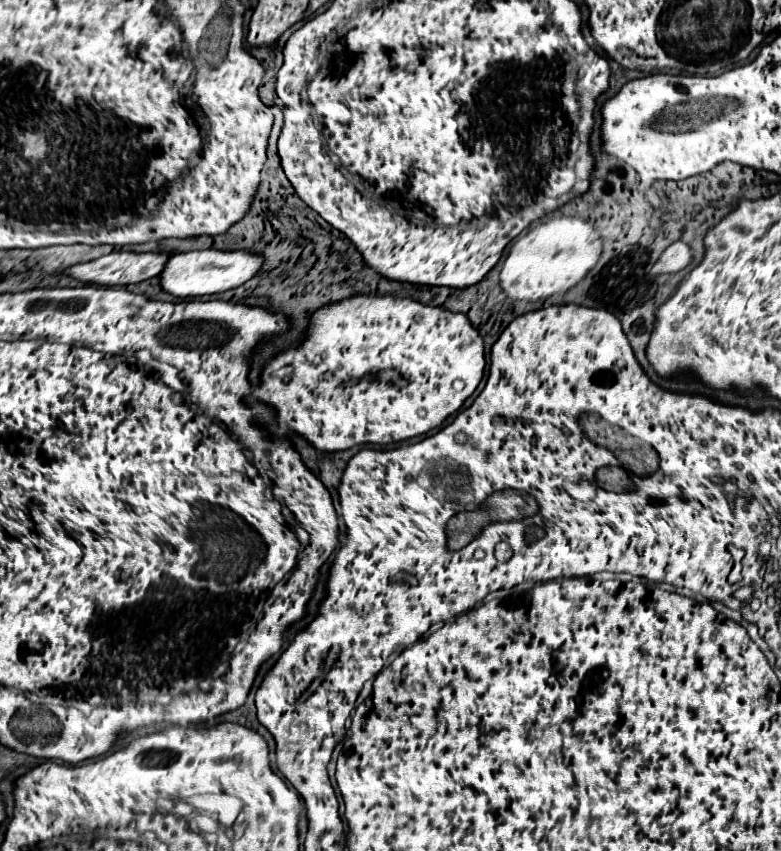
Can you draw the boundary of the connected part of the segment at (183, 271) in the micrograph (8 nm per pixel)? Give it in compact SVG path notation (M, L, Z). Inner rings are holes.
M194 250L194 252L178 252L174 254L162 276L162 288L174 296L180 298L192 298L192 296L210 296L210 294L220 294L232 288L242 286L248 282L252 276L256 276L262 270L264 256L258 252L248 252L248 250Z

